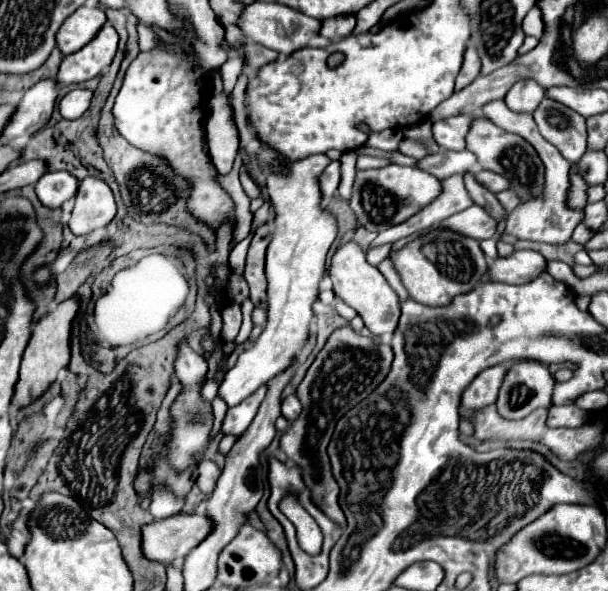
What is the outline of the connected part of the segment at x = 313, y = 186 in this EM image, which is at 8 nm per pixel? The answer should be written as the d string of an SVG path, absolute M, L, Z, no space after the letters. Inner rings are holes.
M259 141L255 151L265 177L265 187L275 211L271 243L267 249L267 323L259 339L245 349L237 365L227 371L223 383L219 385L219 395L229 407L241 403L263 383L271 381L287 367L291 367L309 339L309 325L313 319L313 303L319 297L319 283L325 277L327 251L337 237L337 217L321 207L321 187L319 177L331 163L327 155L311 155L299 161L281 161L279 151L271 145ZM281 165L285 173L277 173L273 167Z

